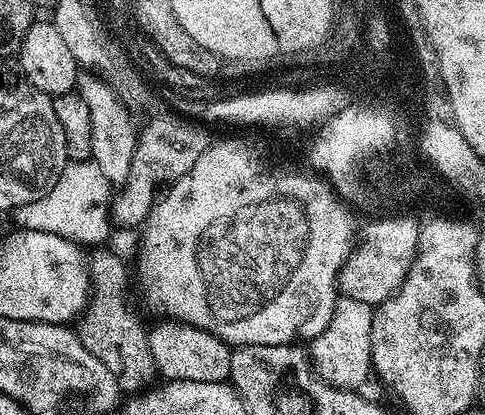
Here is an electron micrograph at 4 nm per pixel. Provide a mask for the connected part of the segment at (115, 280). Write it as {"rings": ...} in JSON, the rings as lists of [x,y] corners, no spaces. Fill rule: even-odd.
{"rings":[[[106,248],[89,250],[90,293],[85,308],[77,318],[76,332],[80,343],[84,343],[84,347],[88,347],[88,351],[92,351],[92,355],[96,355],[96,359],[100,359],[100,363],[112,371],[119,390],[134,395],[145,390],[156,377],[152,351],[148,347],[150,335],[147,326],[142,326],[137,317],[130,313],[130,305],[126,302],[125,263]]]}

